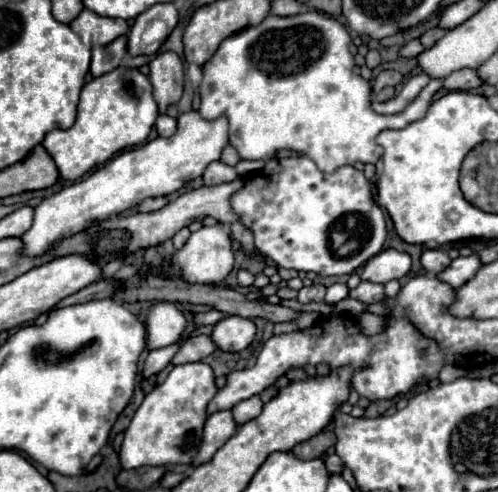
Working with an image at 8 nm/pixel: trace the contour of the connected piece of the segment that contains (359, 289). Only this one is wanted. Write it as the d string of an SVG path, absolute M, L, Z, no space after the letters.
M360 282L354 290L350 290L350 296L364 302L364 304L372 304L372 302L382 302L384 300L384 286L382 284L374 284L374 282Z

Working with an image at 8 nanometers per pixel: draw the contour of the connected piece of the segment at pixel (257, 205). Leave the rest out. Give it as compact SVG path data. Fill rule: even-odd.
M306 156L272 158L262 172L248 176L246 186L232 196L240 222L254 232L254 244L282 268L316 272L322 276L352 274L372 256L382 252L386 218L372 196L372 186L354 166L322 172ZM332 230L348 234L348 244L332 250Z

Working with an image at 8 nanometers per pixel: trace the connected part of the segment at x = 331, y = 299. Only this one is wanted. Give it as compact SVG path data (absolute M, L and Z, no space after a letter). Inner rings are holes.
M332 284L332 286L328 286L328 290L326 290L324 302L326 302L326 304L336 304L336 302L344 300L346 296L348 296L348 286L346 286L346 284Z

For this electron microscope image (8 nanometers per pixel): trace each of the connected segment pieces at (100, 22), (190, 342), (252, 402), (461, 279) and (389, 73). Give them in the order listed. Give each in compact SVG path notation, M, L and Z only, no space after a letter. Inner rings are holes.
M86 8L74 18L70 28L82 38L82 42L88 48L106 46L106 44L110 44L112 40L116 40L118 36L122 36L130 30L126 20L122 20L122 18L104 18L104 16L92 14L92 10L86 10Z
M200 334L200 336L192 336L188 340L182 342L178 354L174 356L172 364L186 364L186 362L198 362L206 356L210 356L216 350L216 344L212 342L210 336Z
M252 396L252 398L248 398L248 400L242 400L240 404L236 404L236 406L232 408L234 420L242 426L242 424L254 420L256 416L260 416L262 406L264 406L264 402L260 400L260 396Z
M472 254L472 256L466 256L466 258L460 256L460 258L452 260L452 264L444 272L438 274L438 278L448 282L454 288L460 288L464 282L468 282L476 274L476 270L480 266L482 266L482 262L480 262L478 254Z
M382 70L382 72L374 78L372 88L374 88L374 92L380 92L384 86L396 86L396 84L400 84L402 80L404 80L404 76L402 76L400 72L396 72L396 70Z

